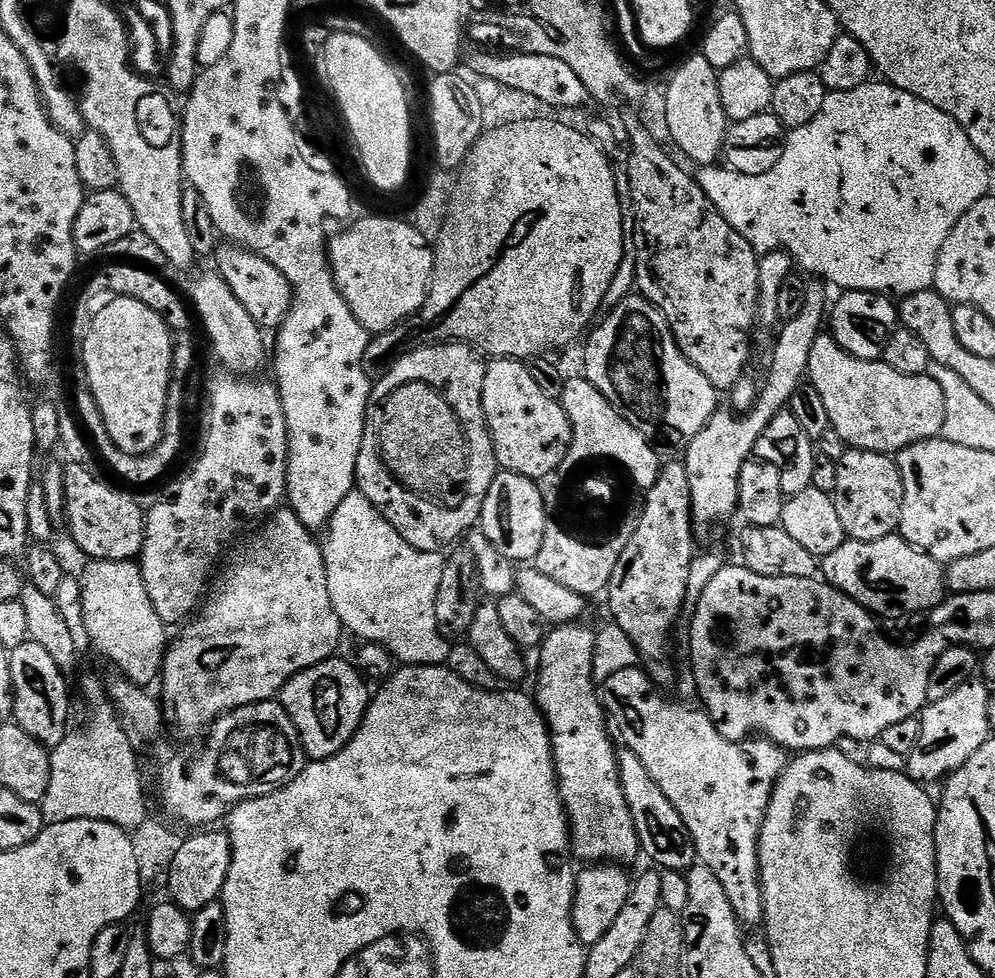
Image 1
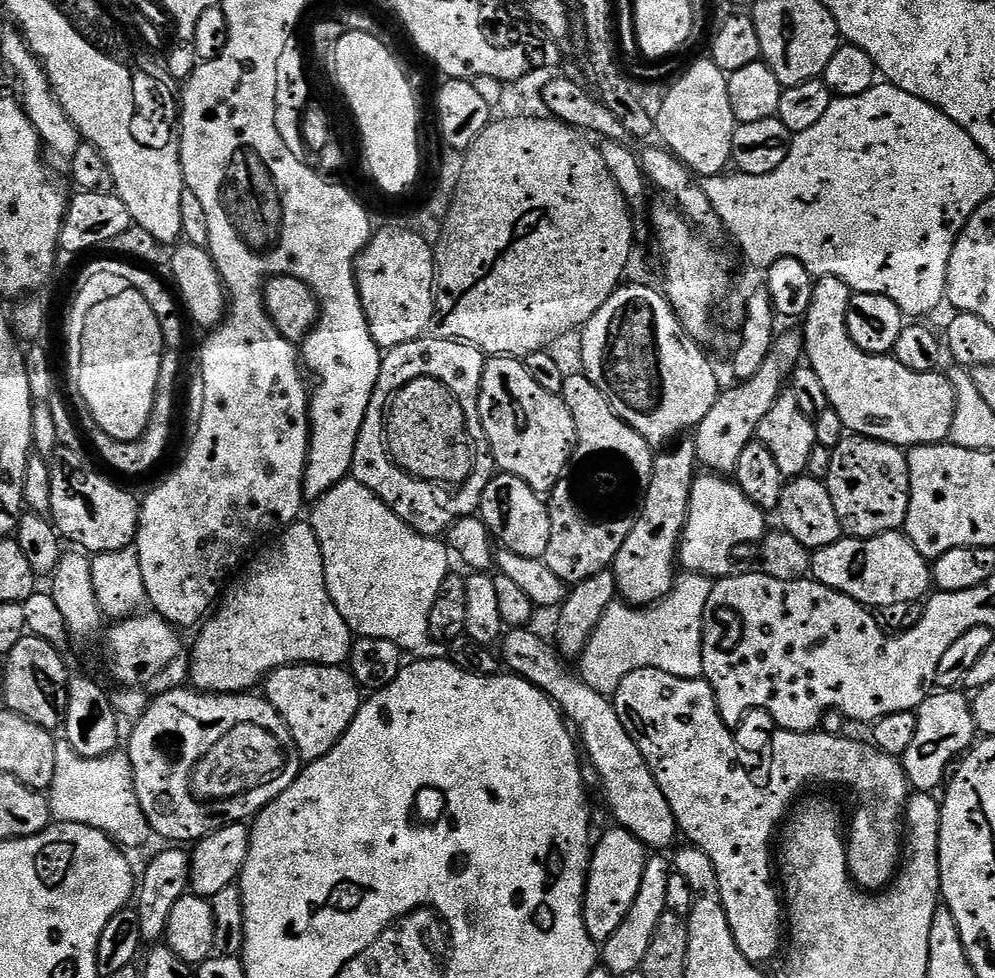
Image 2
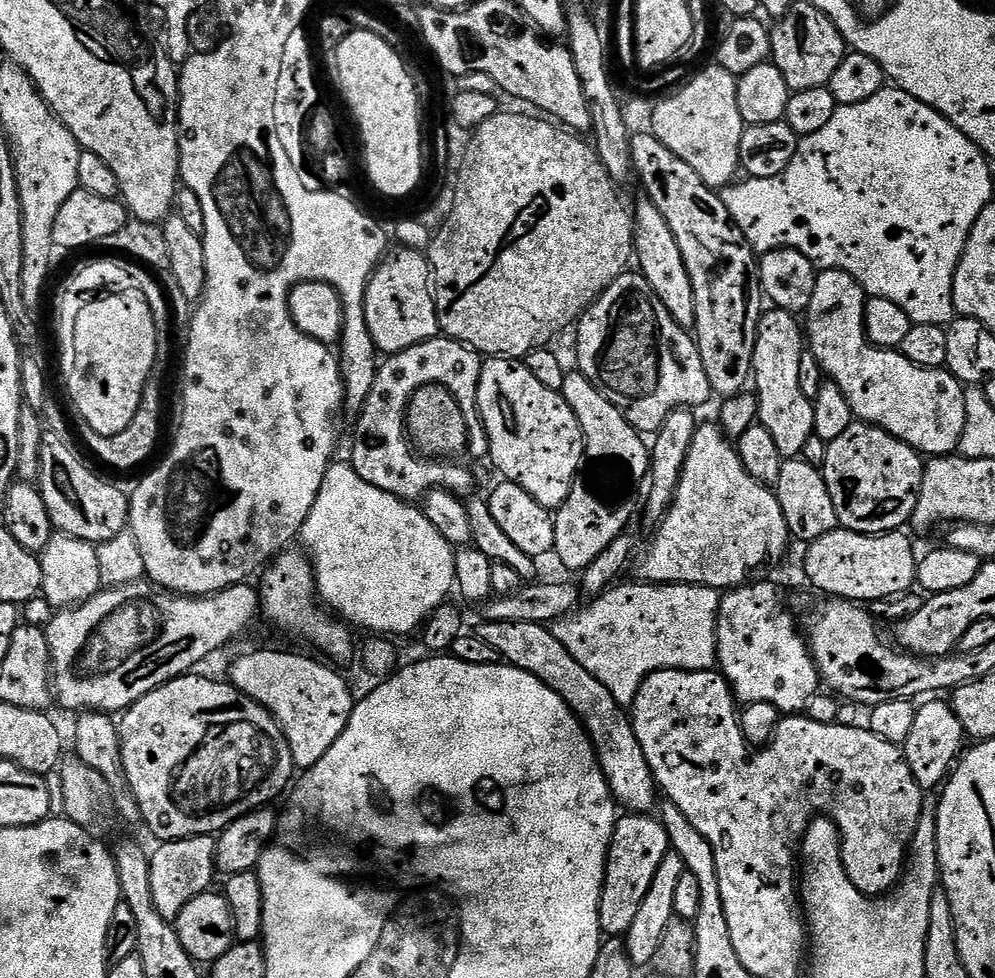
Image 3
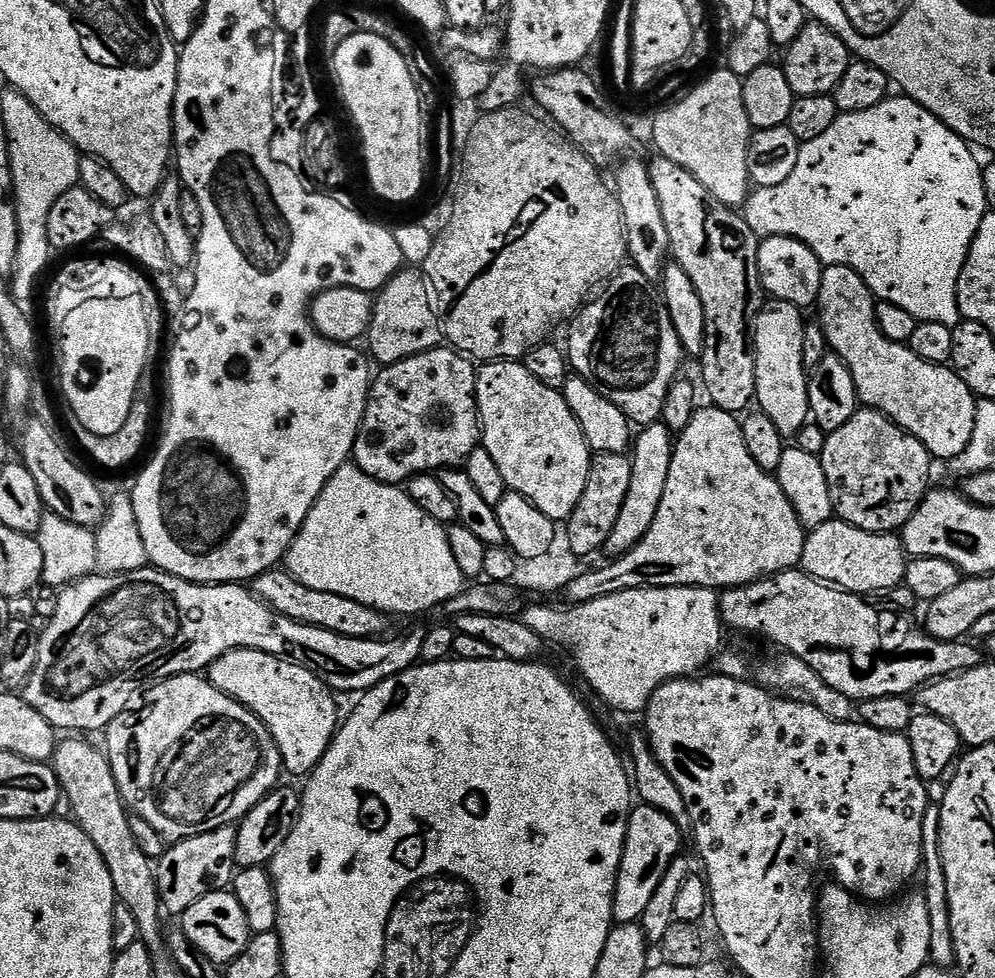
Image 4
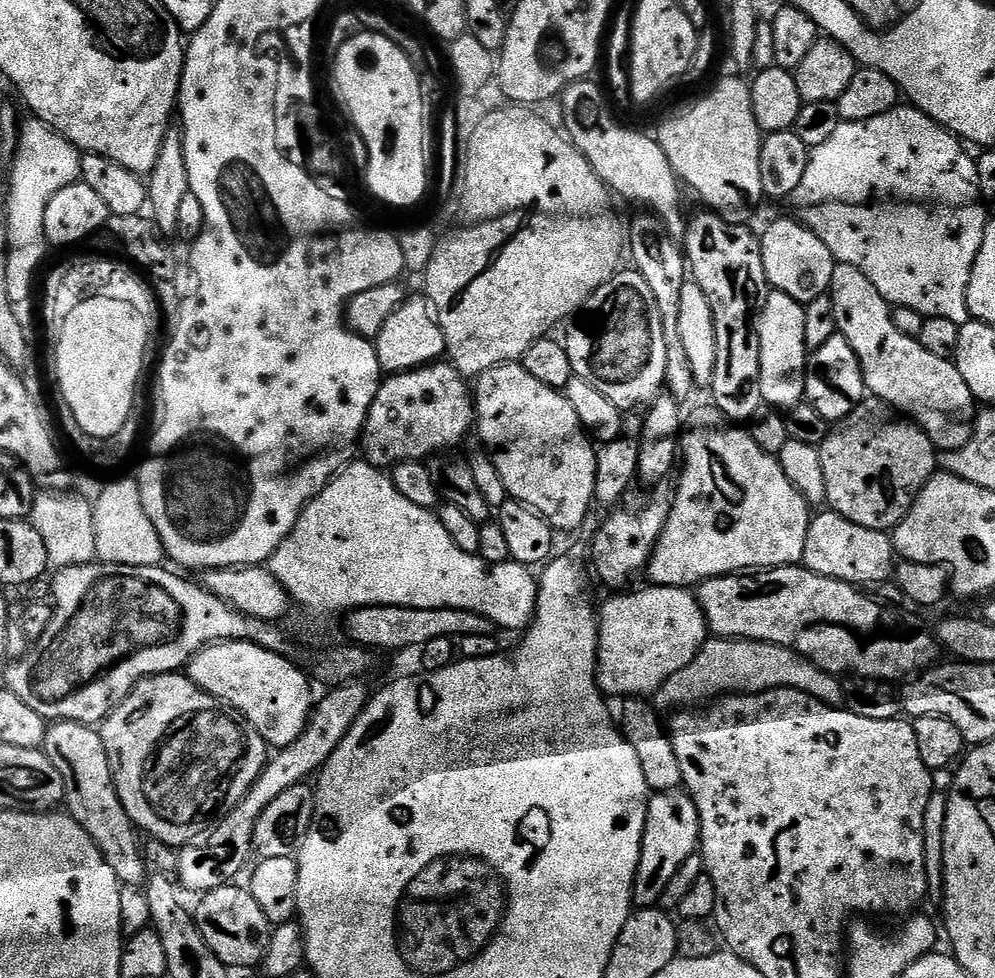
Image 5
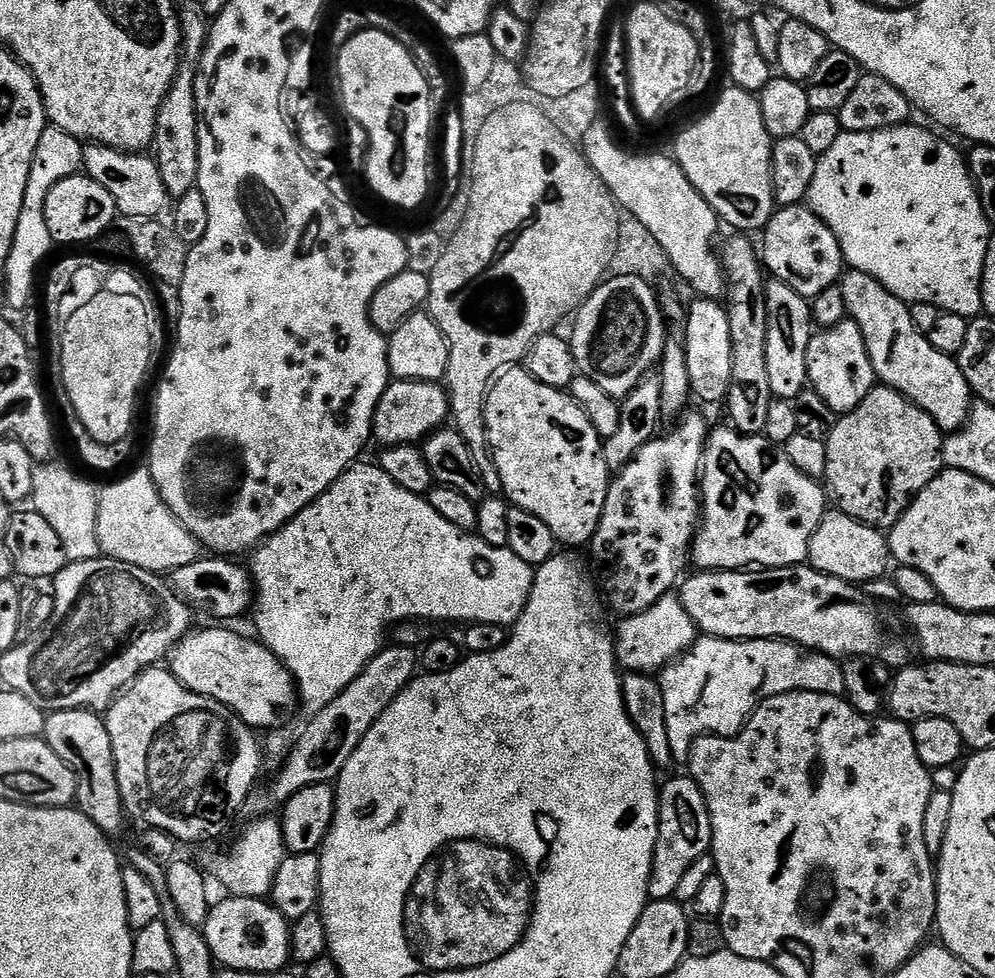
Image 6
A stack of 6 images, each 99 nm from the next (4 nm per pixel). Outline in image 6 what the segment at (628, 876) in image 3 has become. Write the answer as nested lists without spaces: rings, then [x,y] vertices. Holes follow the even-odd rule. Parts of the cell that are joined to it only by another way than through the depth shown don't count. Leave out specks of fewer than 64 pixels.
[[[683,774],[660,788],[660,825],[648,895],[652,900],[671,900],[682,882],[682,874],[698,858],[709,855],[712,846],[712,819],[706,798],[691,775]]]

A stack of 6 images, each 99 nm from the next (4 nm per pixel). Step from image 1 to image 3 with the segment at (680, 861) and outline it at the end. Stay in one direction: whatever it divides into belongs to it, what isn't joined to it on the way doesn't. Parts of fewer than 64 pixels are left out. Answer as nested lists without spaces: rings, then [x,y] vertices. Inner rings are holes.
[[[484,622],[481,625],[478,635],[482,642],[498,650],[503,663],[511,664],[526,674],[534,674],[534,678],[561,696],[566,706],[570,706],[572,713],[580,719],[617,805],[628,814],[651,813],[658,804],[656,779],[652,777],[650,766],[642,754],[642,746],[638,746],[629,713],[613,698],[610,690],[606,690],[606,686],[602,686],[602,682],[590,674],[590,670],[583,668],[569,654],[566,646],[558,642],[551,627],[534,622]]]

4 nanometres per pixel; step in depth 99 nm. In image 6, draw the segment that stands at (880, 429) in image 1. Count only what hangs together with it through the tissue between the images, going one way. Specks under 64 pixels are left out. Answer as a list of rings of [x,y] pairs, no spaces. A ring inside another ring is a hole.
[[[855,270],[845,271],[838,281],[842,295],[846,297],[848,319],[862,330],[866,350],[870,354],[876,379],[885,388],[892,388],[914,402],[940,428],[941,432],[959,432],[968,421],[974,397],[972,387],[966,382],[959,363],[953,357],[942,354],[930,346],[927,335],[914,326],[910,307],[899,300],[886,286],[882,286],[870,274]]]

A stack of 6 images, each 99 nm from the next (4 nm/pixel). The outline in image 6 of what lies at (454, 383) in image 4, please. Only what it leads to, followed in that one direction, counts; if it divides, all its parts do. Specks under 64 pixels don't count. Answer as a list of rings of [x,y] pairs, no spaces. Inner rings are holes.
[[[393,379],[378,402],[372,419],[372,434],[380,446],[393,444],[419,445],[449,419],[448,393],[445,385],[430,380]]]

